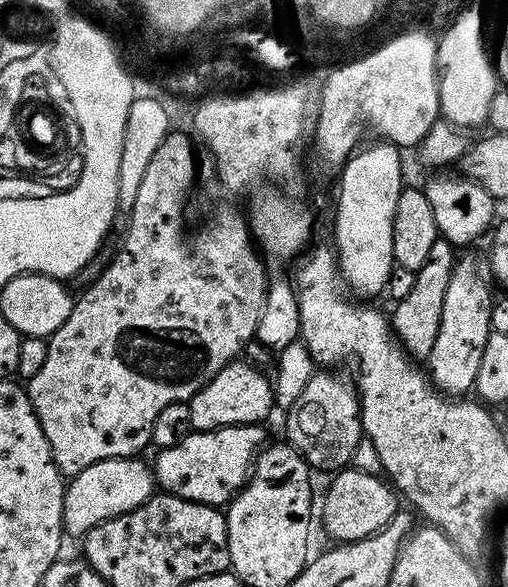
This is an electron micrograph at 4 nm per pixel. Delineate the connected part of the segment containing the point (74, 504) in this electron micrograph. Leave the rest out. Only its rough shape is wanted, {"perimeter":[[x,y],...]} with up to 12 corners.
{"perimeter":[[142,457],[89,464],[63,491],[63,529],[82,536],[156,493]]}

